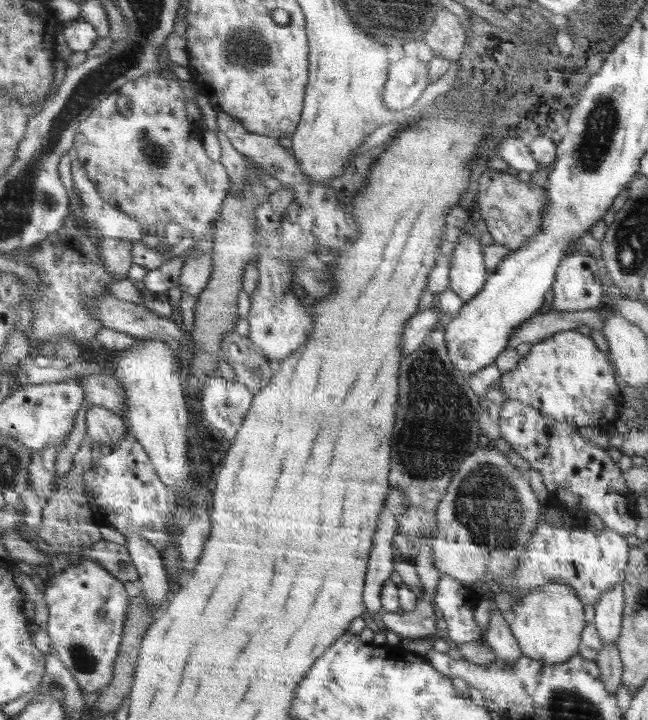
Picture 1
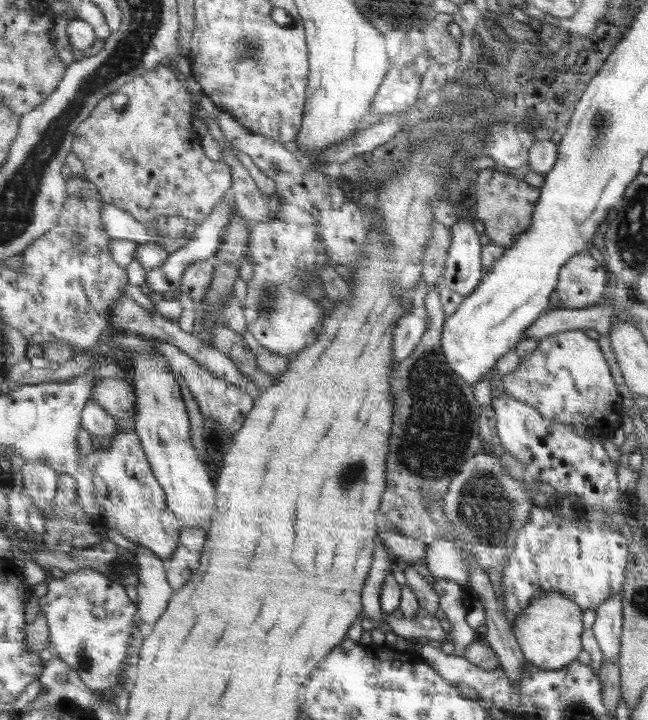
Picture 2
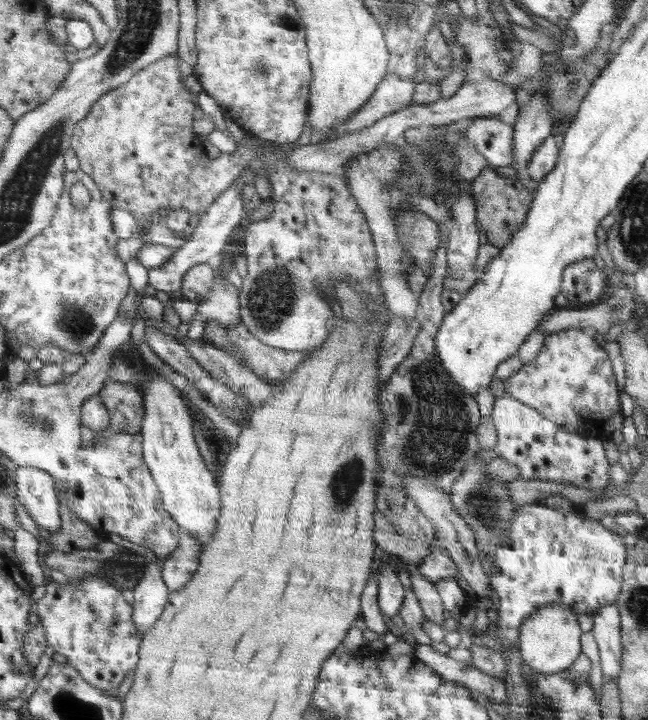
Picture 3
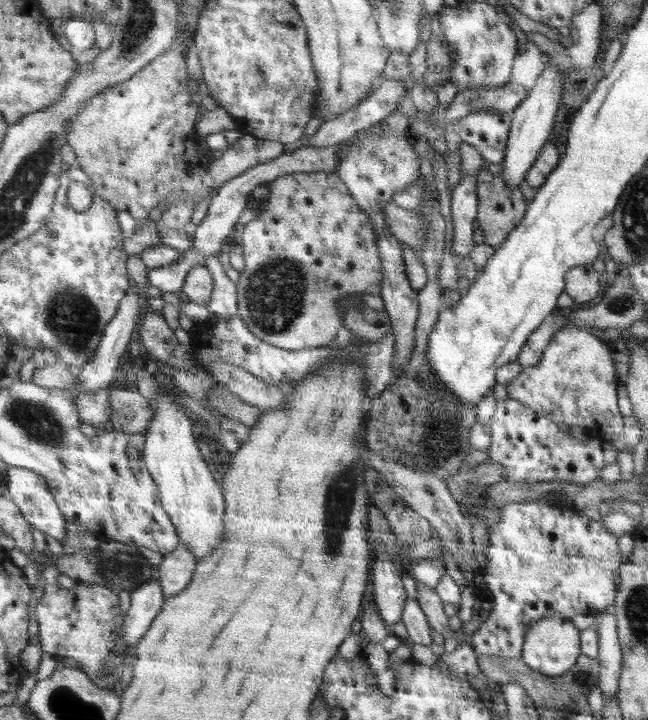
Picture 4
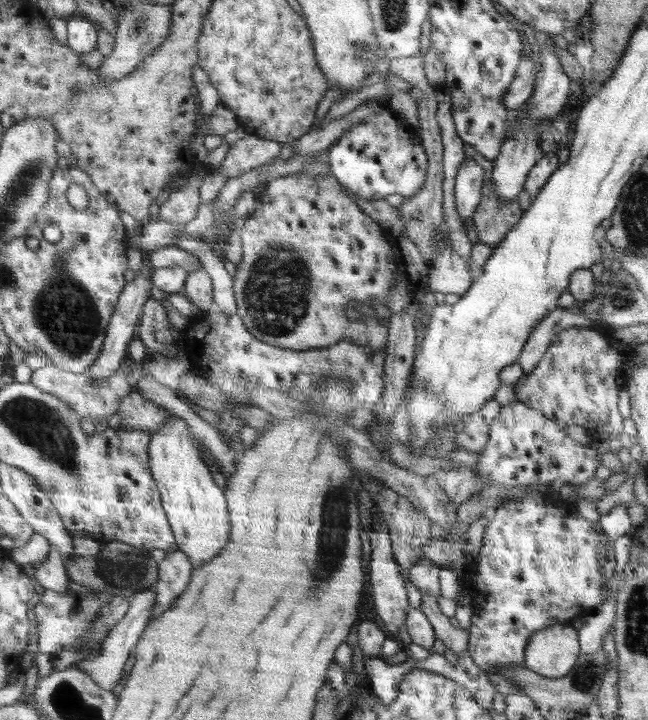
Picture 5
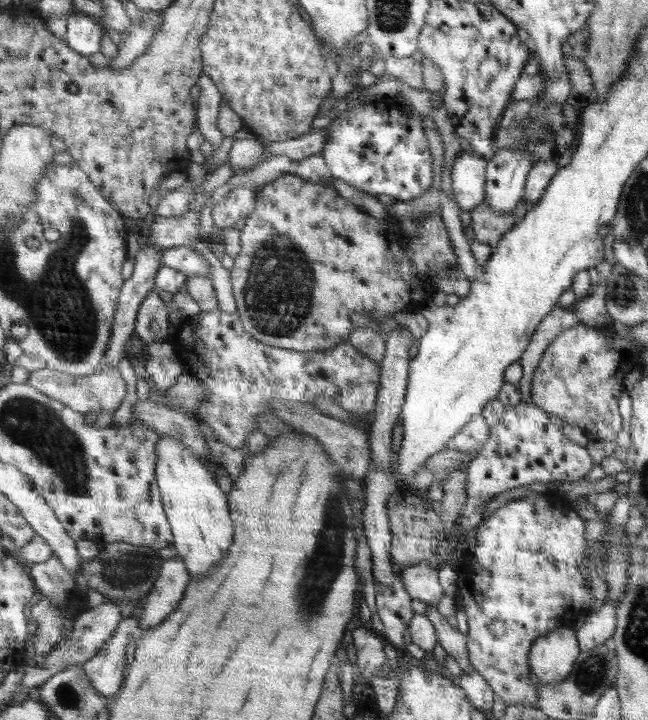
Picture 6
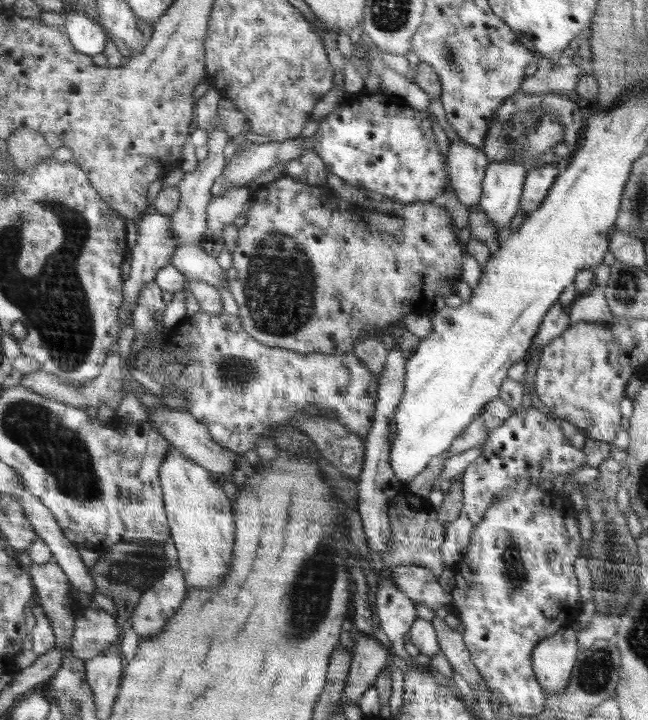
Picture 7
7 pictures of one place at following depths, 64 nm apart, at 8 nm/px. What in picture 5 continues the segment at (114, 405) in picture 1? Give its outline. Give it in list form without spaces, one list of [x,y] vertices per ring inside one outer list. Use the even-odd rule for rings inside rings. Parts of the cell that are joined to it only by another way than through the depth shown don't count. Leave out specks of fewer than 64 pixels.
[[[133,392],[123,398],[119,406],[121,416],[121,430],[145,430],[157,434],[161,426],[167,424],[167,420],[179,418],[173,412],[163,410],[161,406],[145,400],[139,392]]]

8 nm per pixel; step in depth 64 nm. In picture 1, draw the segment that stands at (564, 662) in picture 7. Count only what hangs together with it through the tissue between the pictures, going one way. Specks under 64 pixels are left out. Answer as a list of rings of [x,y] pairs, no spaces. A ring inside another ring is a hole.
[[[547,584],[531,594],[525,594],[511,610],[509,610],[509,630],[519,646],[521,656],[533,658],[543,664],[563,664],[577,652],[579,632],[583,632],[583,602],[575,594],[575,590],[567,584]]]

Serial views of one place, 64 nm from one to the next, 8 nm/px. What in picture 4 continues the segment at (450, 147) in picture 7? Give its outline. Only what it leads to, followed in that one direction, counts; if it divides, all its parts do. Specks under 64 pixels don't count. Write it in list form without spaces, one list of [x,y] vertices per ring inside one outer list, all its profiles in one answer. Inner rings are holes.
[[[461,176],[459,184],[451,190],[451,254],[459,258],[469,258],[473,246],[471,222],[477,218],[477,178]]]

